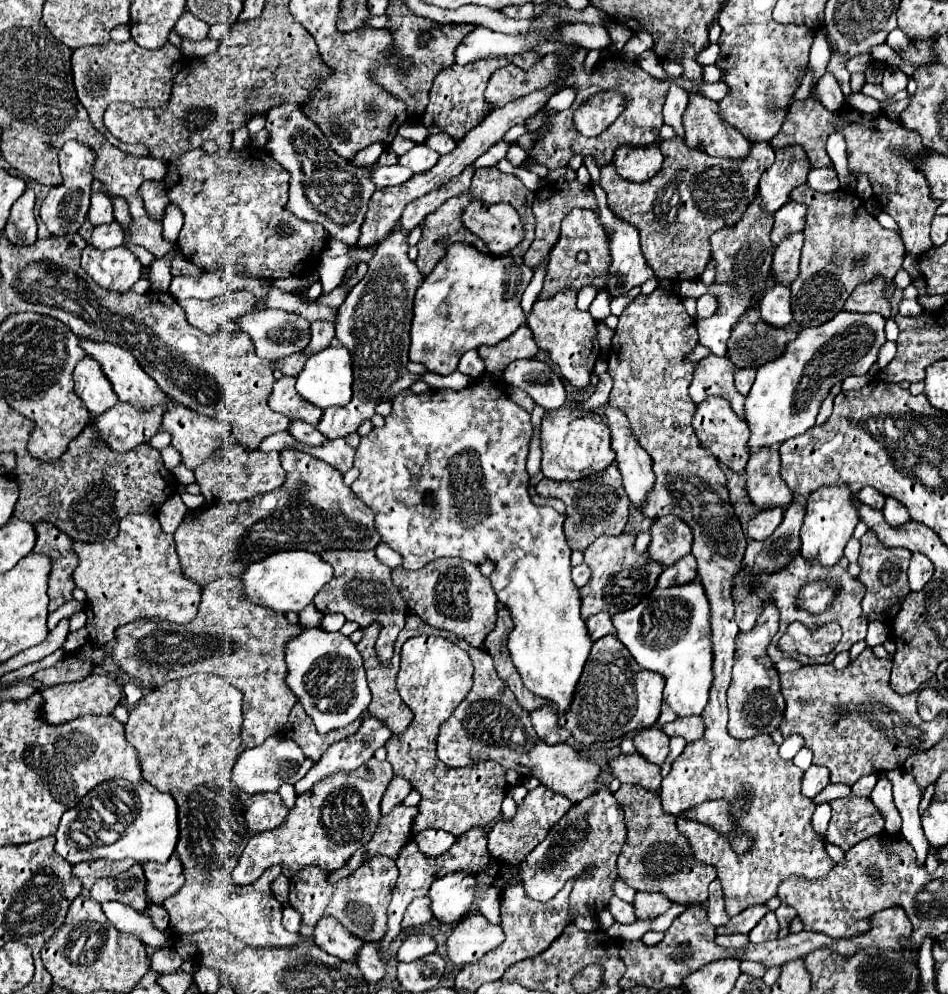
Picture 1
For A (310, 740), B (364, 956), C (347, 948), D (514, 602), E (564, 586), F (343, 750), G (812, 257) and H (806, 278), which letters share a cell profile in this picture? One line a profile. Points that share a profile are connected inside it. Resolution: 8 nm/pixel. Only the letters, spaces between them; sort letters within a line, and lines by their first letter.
A
B
C
D E
F
G H

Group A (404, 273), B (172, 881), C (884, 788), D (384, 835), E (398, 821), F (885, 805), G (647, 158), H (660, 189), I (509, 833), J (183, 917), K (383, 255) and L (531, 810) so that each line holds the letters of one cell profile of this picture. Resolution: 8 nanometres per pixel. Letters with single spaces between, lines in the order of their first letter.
A K
B
C F
D E
G
H
I L
J

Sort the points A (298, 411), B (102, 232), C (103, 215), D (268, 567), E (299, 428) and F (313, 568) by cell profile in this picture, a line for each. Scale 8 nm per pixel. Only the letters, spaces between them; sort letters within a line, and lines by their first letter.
A
B
C
D F
E

